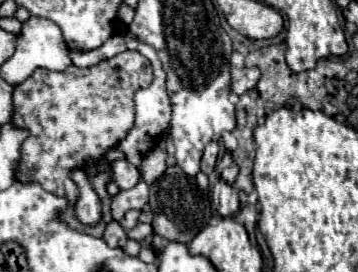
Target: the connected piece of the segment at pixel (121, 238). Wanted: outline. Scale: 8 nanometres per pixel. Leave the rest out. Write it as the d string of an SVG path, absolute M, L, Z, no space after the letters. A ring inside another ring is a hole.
M111 221L111 223L105 227L103 239L107 241L109 247L125 247L125 243L127 243L127 233L123 231L123 227L121 227L117 221Z

